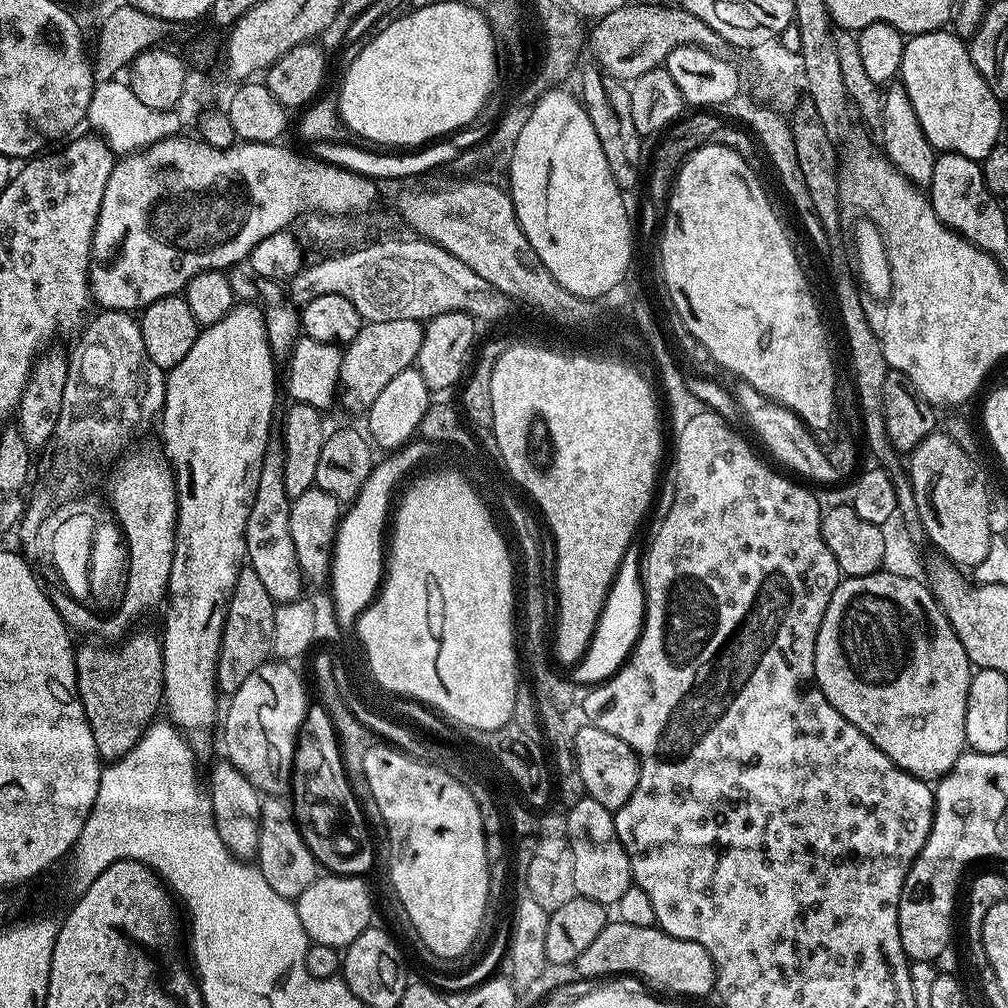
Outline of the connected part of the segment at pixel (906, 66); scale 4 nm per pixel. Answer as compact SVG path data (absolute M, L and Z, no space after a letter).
M951 30L924 32L920 36L909 35L904 41L904 53L898 73L899 83L904 85L906 94L910 94L910 102L914 106L914 114L918 114L918 122L922 122L922 134L932 143L937 153L957 152L966 158L983 162L990 150L998 147L996 140L1000 136L1000 127L1004 124L1002 102L994 98L990 86L978 74L978 66L974 66L968 44Z

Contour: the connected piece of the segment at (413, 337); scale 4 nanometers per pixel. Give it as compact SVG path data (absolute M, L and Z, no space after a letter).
M409 319L392 322L365 323L358 338L354 338L343 349L340 358L340 388L342 400L352 412L367 413L368 407L386 390L386 382L391 382L402 370L413 367L418 349L422 347L424 324Z

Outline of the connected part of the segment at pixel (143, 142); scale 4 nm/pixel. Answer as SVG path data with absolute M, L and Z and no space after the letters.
M116 82L97 83L95 92L90 98L90 106L87 114L87 123L92 123L97 133L105 144L116 154L131 154L148 148L160 140L166 140L169 136L175 136L181 131L180 120L175 111L163 112L162 110L150 110L143 102L134 98L132 89L127 83Z

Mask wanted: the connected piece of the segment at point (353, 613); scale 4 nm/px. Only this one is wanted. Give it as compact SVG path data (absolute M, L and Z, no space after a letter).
M414 438L403 447L391 451L384 460L373 465L371 474L362 486L356 498L340 519L333 544L333 560L330 569L332 580L332 605L337 609L336 626L355 627L359 614L375 599L383 581L386 568L386 525L392 506L389 496L398 480L422 460L430 458L440 450L437 443L423 438Z

